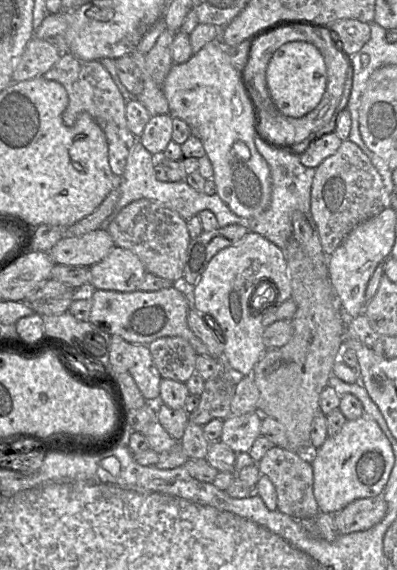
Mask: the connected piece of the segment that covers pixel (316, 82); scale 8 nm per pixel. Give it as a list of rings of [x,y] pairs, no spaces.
[[[306,41],[283,44],[269,61],[266,82],[270,96],[277,109],[284,115],[303,117],[320,103],[327,87],[327,68],[319,49]]]

